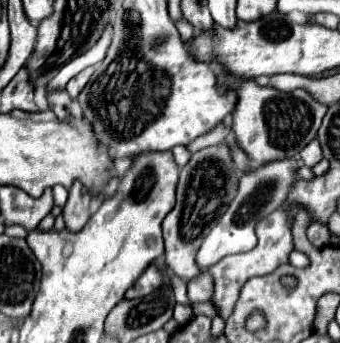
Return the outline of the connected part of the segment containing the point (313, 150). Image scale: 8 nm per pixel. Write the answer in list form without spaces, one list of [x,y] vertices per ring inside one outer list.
[[[317,140],[309,142],[309,144],[303,148],[303,152],[301,152],[301,158],[305,160],[305,164],[307,164],[309,168],[313,168],[317,162],[321,162],[323,154],[321,154],[321,146],[319,146],[319,142],[317,142]]]

